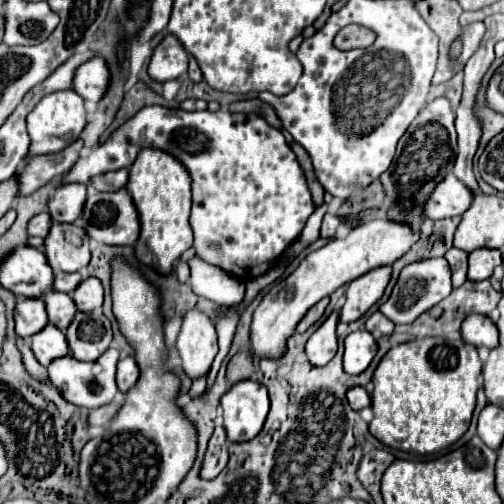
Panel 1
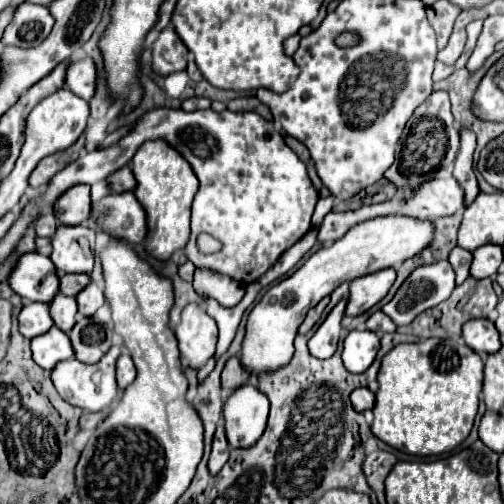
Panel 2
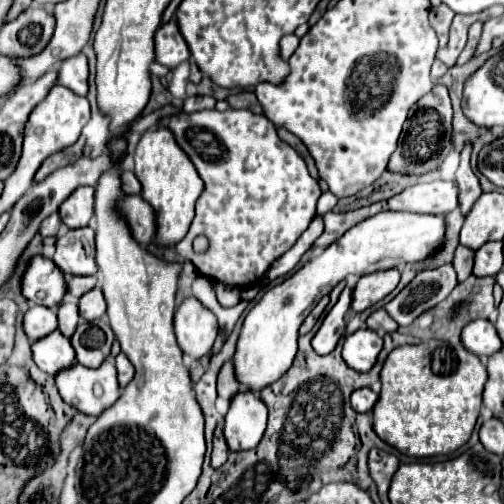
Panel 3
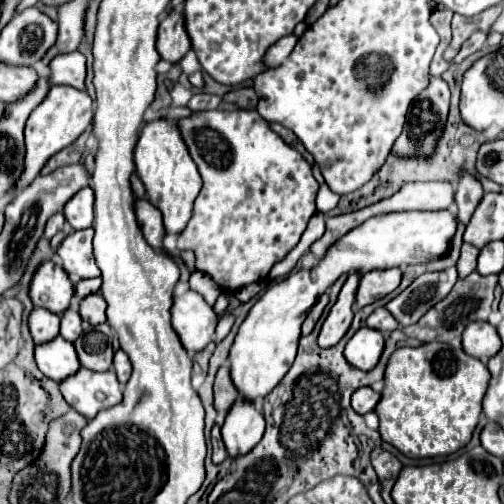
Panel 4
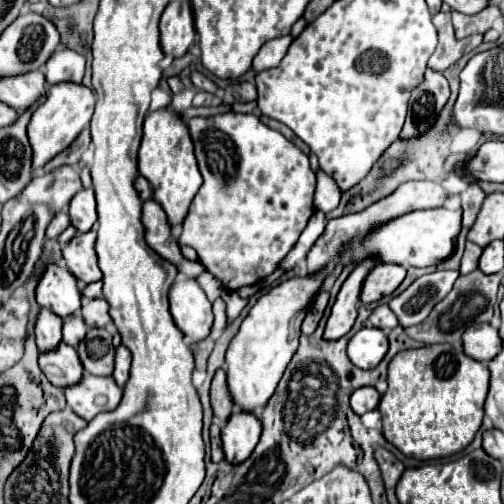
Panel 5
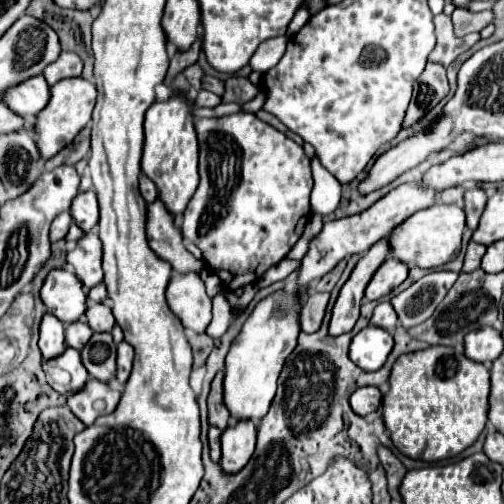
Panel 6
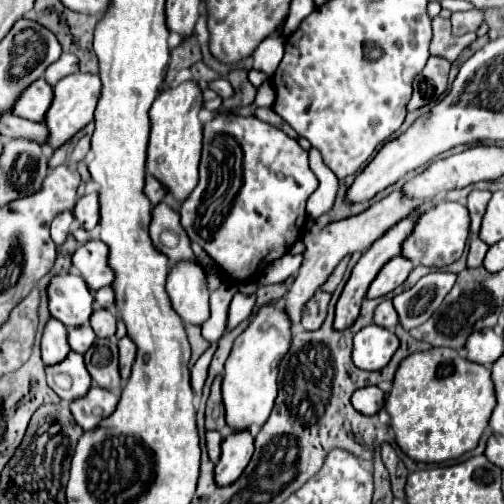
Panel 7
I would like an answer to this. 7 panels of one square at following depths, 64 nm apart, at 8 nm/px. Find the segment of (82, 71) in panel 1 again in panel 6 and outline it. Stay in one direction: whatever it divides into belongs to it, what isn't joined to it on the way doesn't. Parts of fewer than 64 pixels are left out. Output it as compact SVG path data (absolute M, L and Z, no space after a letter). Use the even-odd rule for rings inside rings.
M60 52L60 56L52 64L48 64L48 68L44 68L44 78L52 86L64 78L80 76L82 68L84 62L76 52Z

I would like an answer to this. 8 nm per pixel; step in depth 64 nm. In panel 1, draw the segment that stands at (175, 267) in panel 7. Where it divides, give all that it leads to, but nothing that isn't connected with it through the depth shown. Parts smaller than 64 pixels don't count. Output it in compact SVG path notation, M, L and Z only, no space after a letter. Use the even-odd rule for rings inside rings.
M190 310L184 316L176 346L186 376L192 380L206 376L218 354L218 334L212 320L198 310Z

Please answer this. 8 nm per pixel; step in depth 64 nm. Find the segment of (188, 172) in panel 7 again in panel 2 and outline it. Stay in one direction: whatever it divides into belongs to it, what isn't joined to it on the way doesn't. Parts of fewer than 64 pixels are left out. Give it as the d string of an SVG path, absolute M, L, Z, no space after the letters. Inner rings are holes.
M164 140L146 142L140 146L132 158L132 172L136 178L134 196L140 200L146 212L148 232L144 250L150 258L166 262L176 250L182 250L190 238L190 206L198 188L198 180L192 168L188 168L188 162L174 148L168 148Z

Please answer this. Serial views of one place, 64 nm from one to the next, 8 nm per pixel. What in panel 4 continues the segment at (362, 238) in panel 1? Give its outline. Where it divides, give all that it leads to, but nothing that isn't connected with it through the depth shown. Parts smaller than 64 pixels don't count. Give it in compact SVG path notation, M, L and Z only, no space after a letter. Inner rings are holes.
M440 210L440 212L390 212L390 214L372 216L364 224L360 224L354 230L350 230L348 234L344 234L336 244L332 244L332 248L328 248L328 252L318 260L318 264L314 264L308 270L292 272L282 282L272 284L266 290L266 294L248 312L246 320L242 322L242 326L236 334L234 346L230 350L230 374L232 374L232 382L236 384L242 398L256 402L256 400L264 398L284 378L284 374L290 370L290 366L294 362L294 356L298 350L300 326L302 326L304 318L308 316L308 310L342 274L366 274L370 270L386 270L386 268L394 268L394 266L404 268L408 264L422 264L422 262L436 260L448 252L448 246L450 246L454 232L456 232L456 218L448 210Z

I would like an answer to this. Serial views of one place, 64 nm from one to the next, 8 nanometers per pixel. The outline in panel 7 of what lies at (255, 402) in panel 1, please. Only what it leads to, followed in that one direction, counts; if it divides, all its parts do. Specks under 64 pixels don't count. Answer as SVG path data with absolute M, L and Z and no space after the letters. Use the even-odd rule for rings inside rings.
M234 430L222 440L222 456L216 464L216 482L232 484L248 466L254 452L254 436L250 430Z

